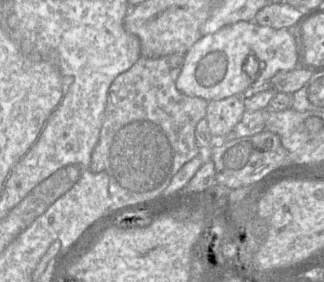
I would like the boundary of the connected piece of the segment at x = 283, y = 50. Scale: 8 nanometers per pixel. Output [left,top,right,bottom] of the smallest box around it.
[176,21,301,101]

